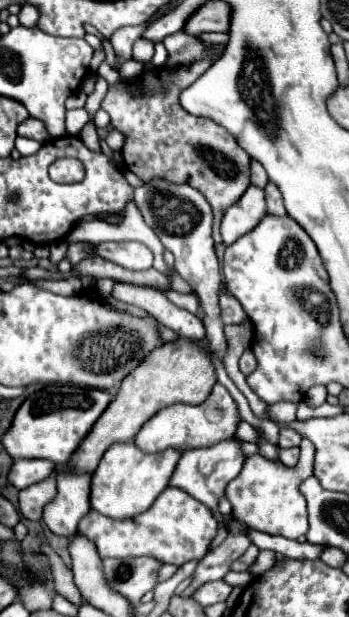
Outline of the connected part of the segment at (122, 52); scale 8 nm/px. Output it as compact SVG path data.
M152 20L152 22L148 22L148 24L142 24L142 26L120 28L120 32L116 32L116 34L110 38L110 42L116 54L115 70L119 70L120 66L124 62L132 58L134 40L138 40L150 24L154 24L154 20Z

